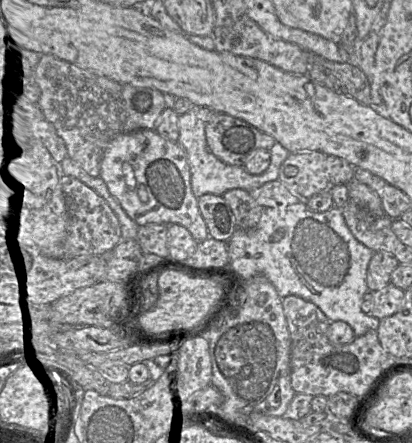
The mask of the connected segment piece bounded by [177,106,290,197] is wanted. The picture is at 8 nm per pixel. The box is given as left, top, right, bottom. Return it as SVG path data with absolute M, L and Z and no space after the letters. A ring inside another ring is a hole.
M194 107L190 111L180 114L178 120L179 138L178 143L186 153L190 175L191 186L194 194L200 197L203 194L223 195L230 189L243 189L251 191L268 181L276 181L279 176L279 169L283 161L289 156L282 145L276 143L270 149L271 161L269 167L261 174L250 174L243 167L227 164L212 154L206 142L205 125L212 112L207 107Z

